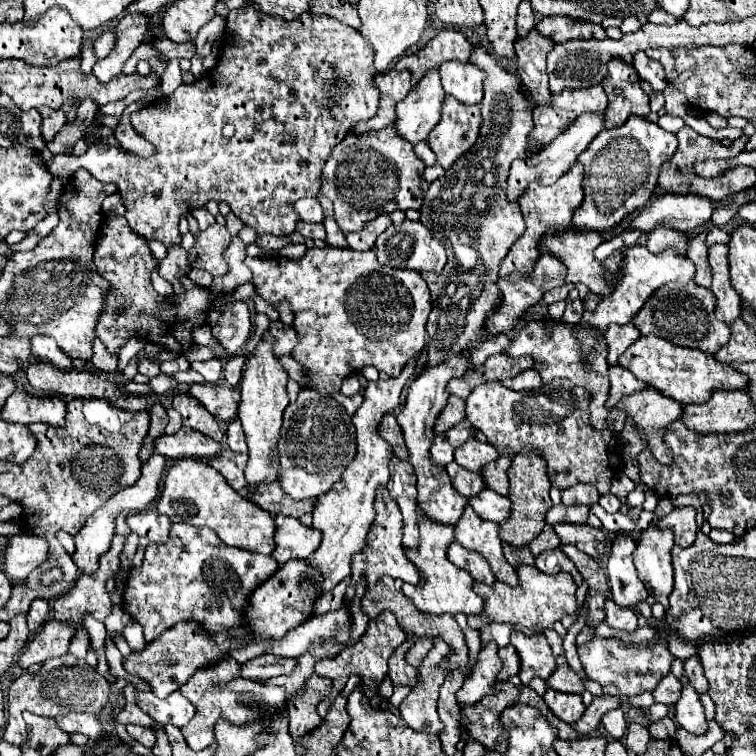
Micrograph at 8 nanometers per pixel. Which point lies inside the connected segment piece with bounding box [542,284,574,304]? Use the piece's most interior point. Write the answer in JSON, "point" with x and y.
{"point":[560,293]}

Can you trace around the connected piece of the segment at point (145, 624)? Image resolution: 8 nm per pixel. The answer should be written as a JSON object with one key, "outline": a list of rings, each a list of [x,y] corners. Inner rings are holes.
{"outline":[[[174,524],[170,528],[170,536],[166,542],[162,544],[150,544],[146,546],[146,554],[144,554],[144,560],[138,568],[132,568],[130,574],[128,574],[128,580],[126,580],[126,588],[124,588],[124,608],[126,612],[142,626],[144,630],[144,637],[147,643],[150,643],[160,636],[164,630],[172,628],[176,622],[198,622],[202,626],[202,630],[208,630],[208,632],[218,632],[218,630],[228,630],[228,628],[238,628],[238,626],[244,626],[248,624],[246,622],[246,606],[248,606],[248,598],[250,594],[254,592],[254,588],[258,588],[260,584],[264,584],[270,574],[274,574],[278,570],[278,564],[274,564],[274,560],[270,556],[262,556],[262,554],[256,554],[256,552],[246,552],[242,548],[234,548],[234,546],[228,546],[228,544],[222,544],[222,540],[210,530],[210,528],[196,528],[196,526],[190,526],[190,524]]]}

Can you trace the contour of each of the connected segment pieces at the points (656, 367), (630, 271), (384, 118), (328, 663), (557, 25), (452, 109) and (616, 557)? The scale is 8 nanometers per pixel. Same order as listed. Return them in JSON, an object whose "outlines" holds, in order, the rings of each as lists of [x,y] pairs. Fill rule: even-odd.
{"outlines":[[[[640,336],[618,358],[618,366],[630,370],[646,386],[664,392],[664,396],[680,404],[706,402],[714,390],[744,390],[748,376],[736,372],[732,366],[720,364],[712,354],[696,348],[682,348],[656,336]]],[[[632,246],[626,250],[624,256],[624,268],[622,268],[622,278],[616,284],[614,294],[604,296],[602,302],[596,306],[594,312],[584,312],[582,316],[582,326],[586,328],[598,328],[600,332],[608,326],[608,324],[628,324],[630,318],[642,308],[642,304],[646,302],[646,298],[660,288],[666,282],[678,280],[678,282],[690,282],[694,278],[694,264],[686,258],[686,256],[676,256],[672,250],[660,252],[660,254],[650,254],[646,246]]],[[[388,70],[376,76],[376,84],[380,88],[380,104],[378,104],[378,112],[374,118],[360,122],[354,128],[354,134],[362,134],[362,132],[370,132],[370,130],[382,130],[386,126],[390,126],[394,122],[394,106],[410,92],[412,82],[410,82],[410,70]]],[[[382,612],[376,620],[370,620],[366,632],[362,634],[362,638],[352,644],[352,646],[346,646],[340,656],[334,656],[334,658],[322,658],[316,662],[316,672],[324,678],[330,678],[332,680],[332,694],[340,694],[348,676],[350,674],[358,674],[364,684],[370,684],[370,686],[378,686],[382,682],[382,678],[388,674],[388,658],[394,654],[394,650],[406,640],[406,634],[404,630],[400,630],[396,618],[392,612]]],[[[568,16],[542,18],[536,24],[536,30],[540,30],[544,36],[554,40],[556,44],[576,40],[576,38],[580,38],[580,40],[590,40],[590,38],[604,40],[606,38],[606,30],[600,24],[574,20],[574,18],[568,18]]],[[[446,96],[442,102],[442,118],[428,134],[426,142],[436,154],[436,162],[448,170],[478,138],[480,106],[468,106]]],[[[618,534],[612,540],[610,558],[606,564],[612,600],[618,606],[626,606],[626,608],[634,608],[638,600],[644,600],[648,596],[648,590],[640,582],[634,562],[632,562],[634,548],[636,548],[636,542],[632,536]]]]}

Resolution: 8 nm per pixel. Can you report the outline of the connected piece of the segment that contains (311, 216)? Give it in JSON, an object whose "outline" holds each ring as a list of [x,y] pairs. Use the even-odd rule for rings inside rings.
{"outline":[[[302,198],[294,204],[294,210],[298,212],[298,218],[302,222],[322,222],[322,218],[324,218],[318,198]]]}

